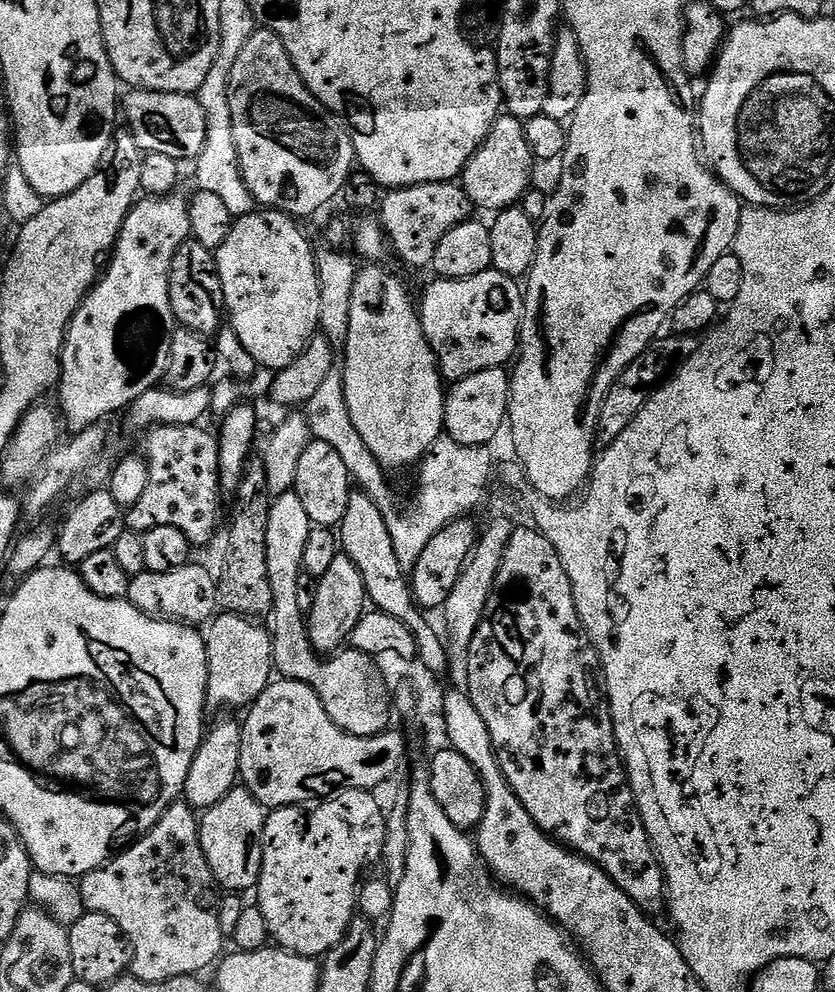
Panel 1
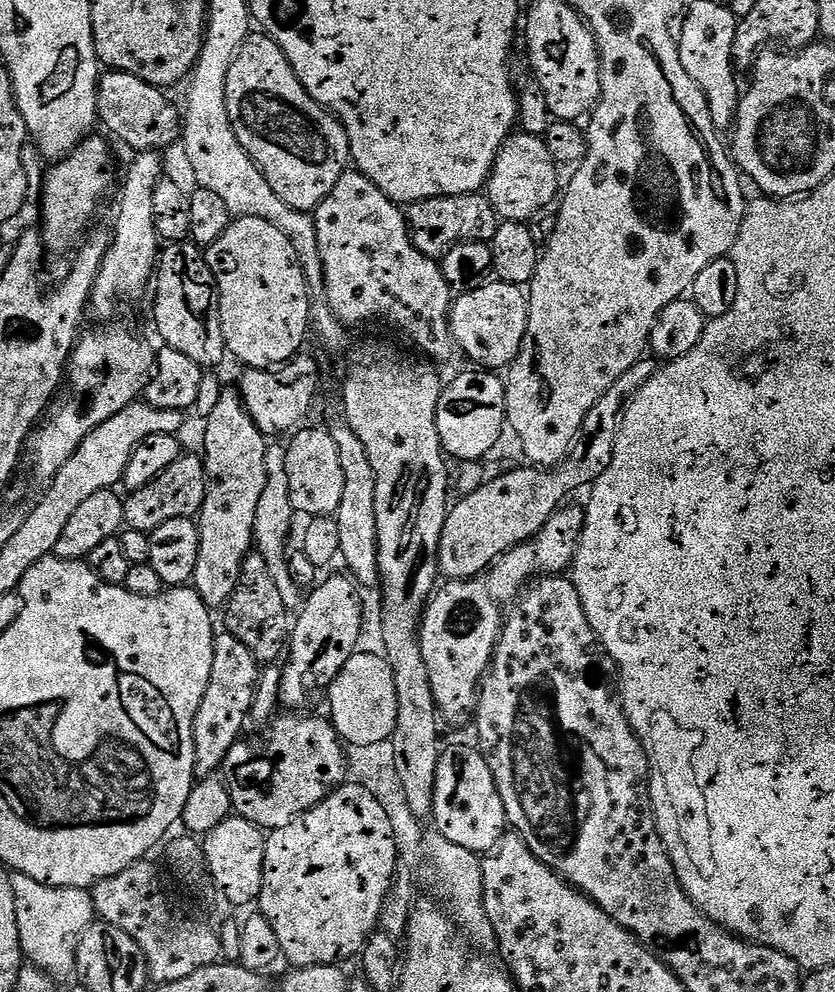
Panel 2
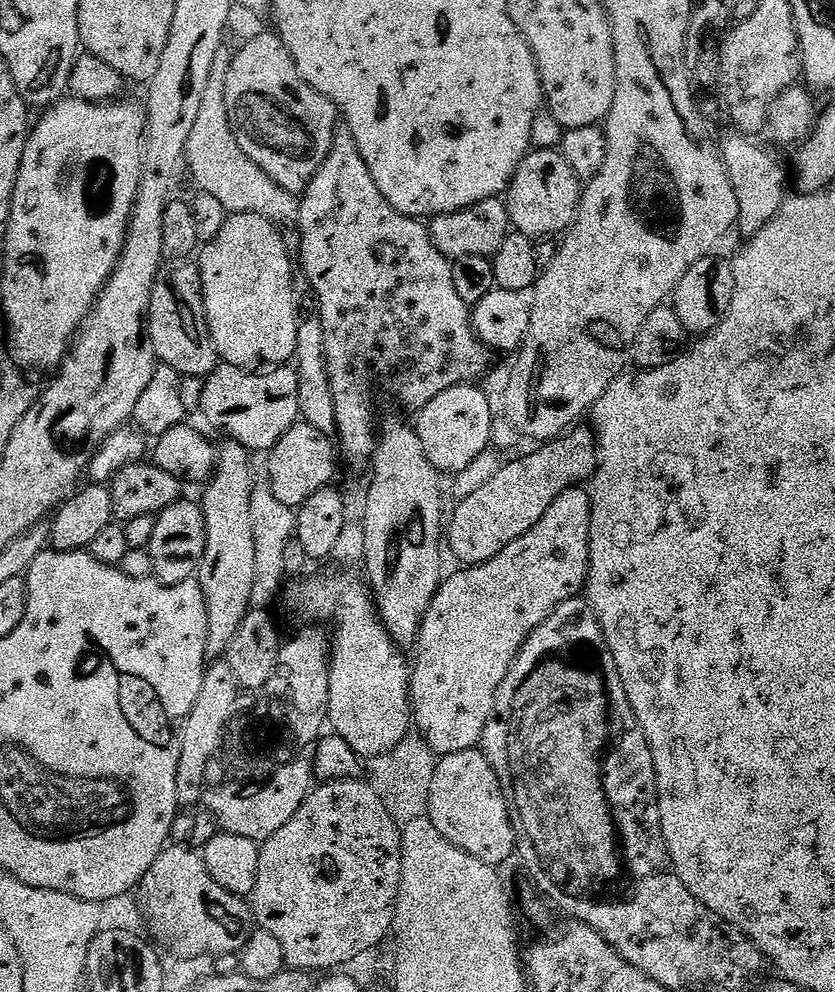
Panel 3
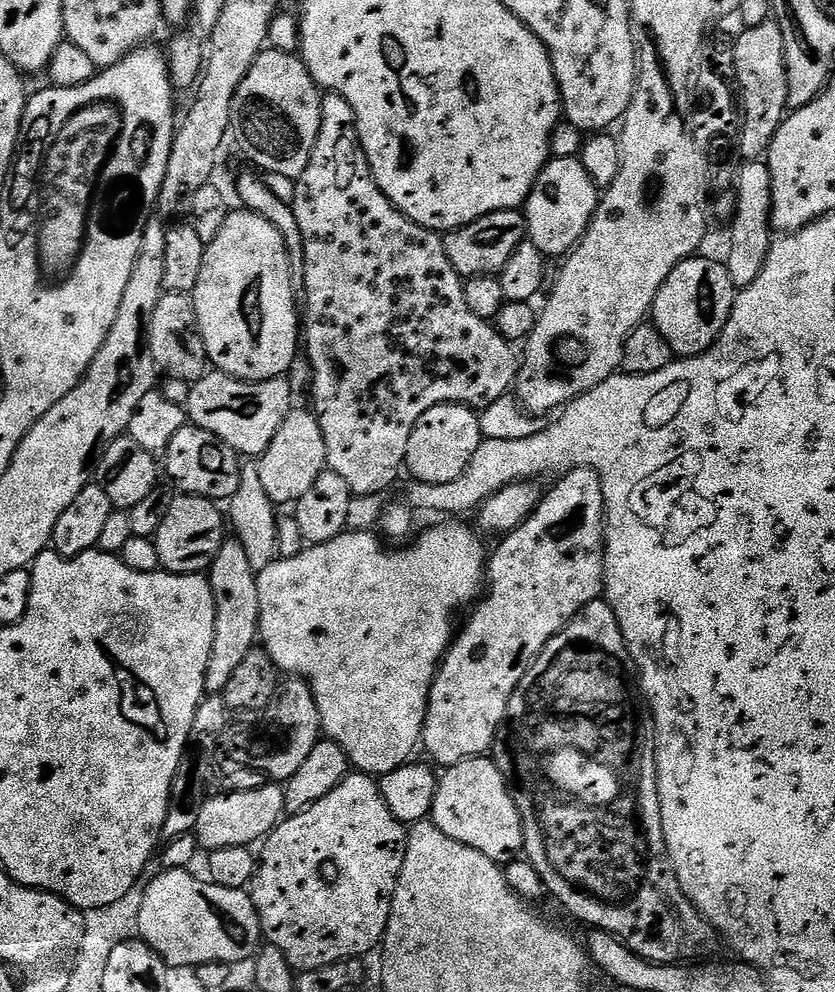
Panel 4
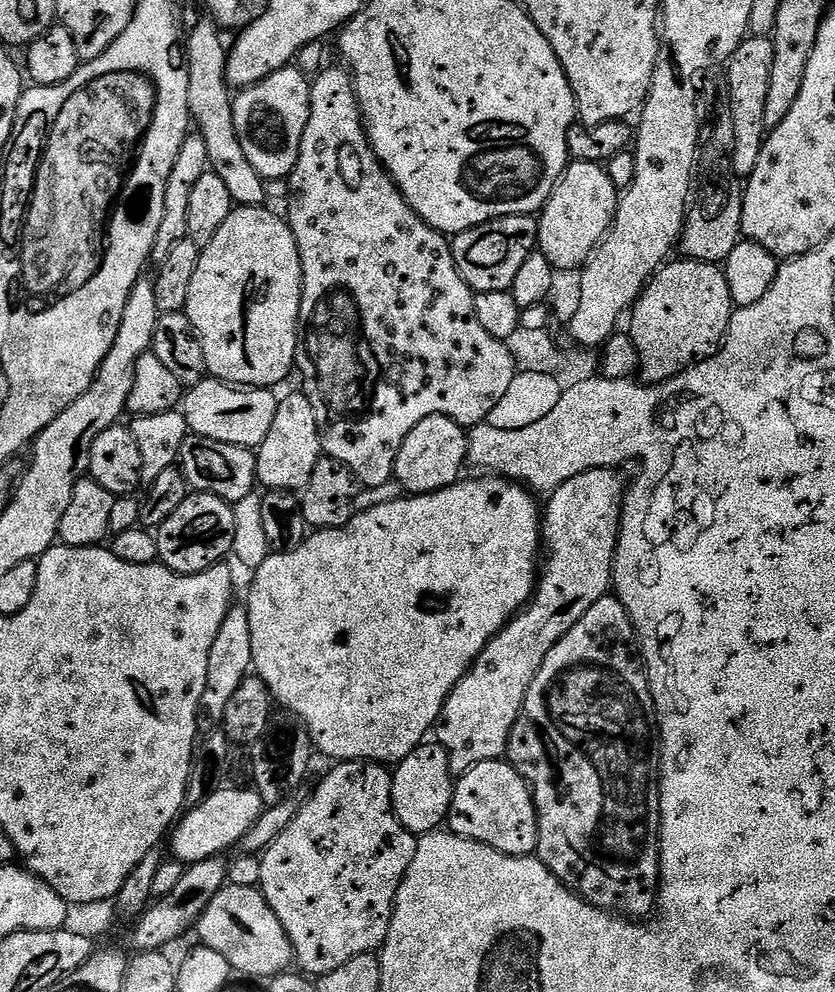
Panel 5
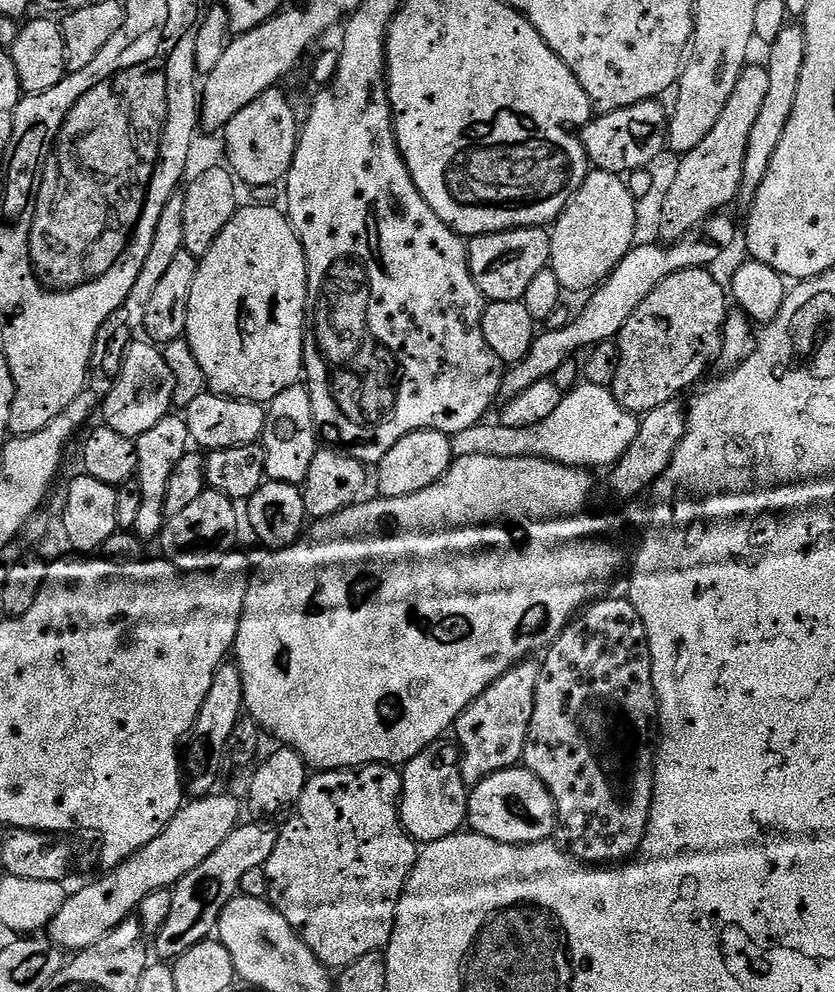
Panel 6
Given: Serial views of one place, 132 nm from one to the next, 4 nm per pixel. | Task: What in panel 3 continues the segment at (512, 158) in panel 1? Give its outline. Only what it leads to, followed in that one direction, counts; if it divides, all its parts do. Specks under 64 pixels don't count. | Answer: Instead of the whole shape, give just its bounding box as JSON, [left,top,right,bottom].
[506,150,582,242]

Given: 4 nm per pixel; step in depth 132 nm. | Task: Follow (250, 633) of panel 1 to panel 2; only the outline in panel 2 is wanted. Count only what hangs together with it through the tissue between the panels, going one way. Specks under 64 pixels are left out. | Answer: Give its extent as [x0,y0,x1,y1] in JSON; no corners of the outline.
[192,630,261,778]

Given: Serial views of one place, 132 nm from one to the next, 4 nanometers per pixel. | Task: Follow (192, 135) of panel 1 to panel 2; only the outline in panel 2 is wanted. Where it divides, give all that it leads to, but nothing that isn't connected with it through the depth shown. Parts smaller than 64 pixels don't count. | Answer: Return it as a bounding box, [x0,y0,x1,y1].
[98,70,182,152]

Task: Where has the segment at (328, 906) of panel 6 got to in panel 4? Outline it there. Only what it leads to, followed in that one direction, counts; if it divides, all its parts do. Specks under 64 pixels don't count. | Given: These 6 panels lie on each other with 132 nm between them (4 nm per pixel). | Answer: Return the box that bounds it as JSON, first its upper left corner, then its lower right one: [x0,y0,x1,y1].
[250,774,408,973]

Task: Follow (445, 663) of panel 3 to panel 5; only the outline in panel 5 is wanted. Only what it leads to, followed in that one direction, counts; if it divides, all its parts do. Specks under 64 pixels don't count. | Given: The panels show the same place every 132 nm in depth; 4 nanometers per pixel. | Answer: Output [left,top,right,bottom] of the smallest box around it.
[434,468,626,774]

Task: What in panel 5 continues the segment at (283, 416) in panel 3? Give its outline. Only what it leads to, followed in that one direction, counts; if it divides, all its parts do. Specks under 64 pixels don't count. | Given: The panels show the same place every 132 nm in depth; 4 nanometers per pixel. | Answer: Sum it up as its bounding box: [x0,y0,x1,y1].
[182,378,278,450]

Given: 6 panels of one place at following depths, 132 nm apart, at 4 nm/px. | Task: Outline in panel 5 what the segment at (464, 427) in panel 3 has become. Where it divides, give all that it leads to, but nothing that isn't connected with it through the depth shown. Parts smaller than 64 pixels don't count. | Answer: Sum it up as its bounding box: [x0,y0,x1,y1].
[394,416,468,496]

